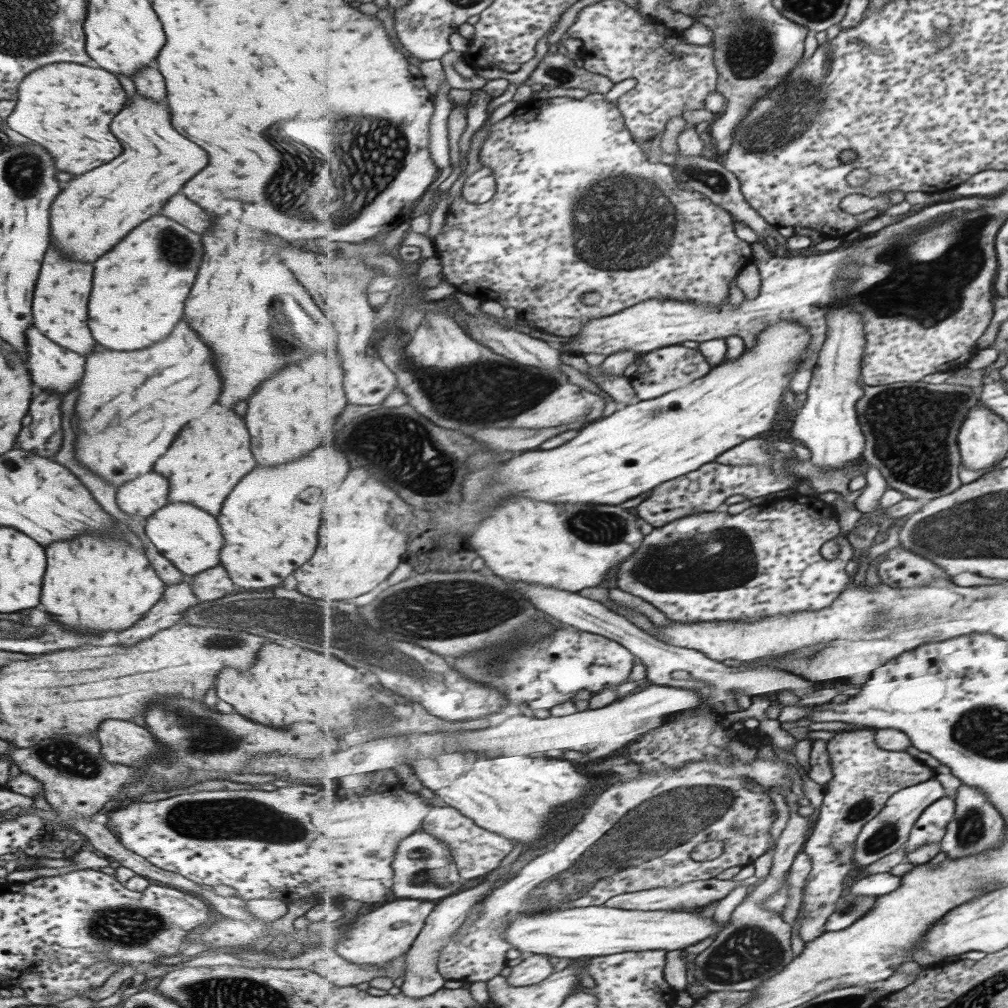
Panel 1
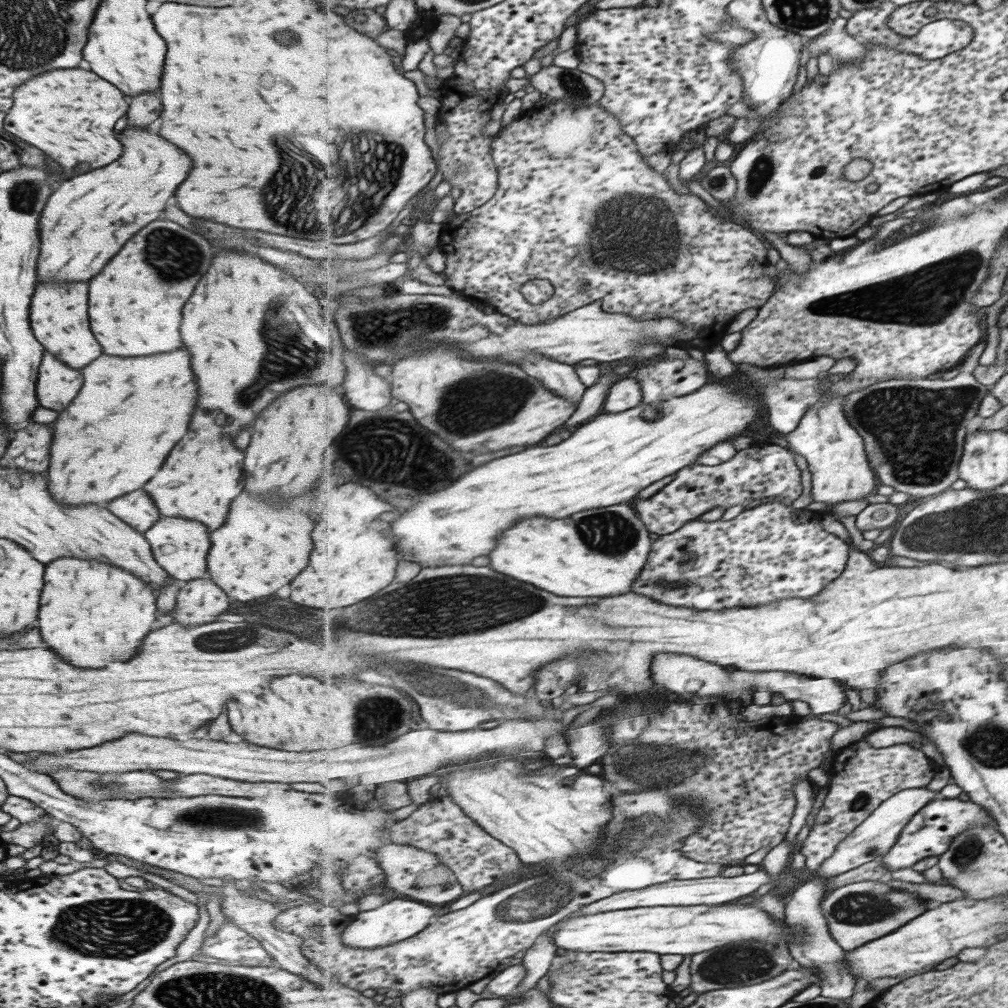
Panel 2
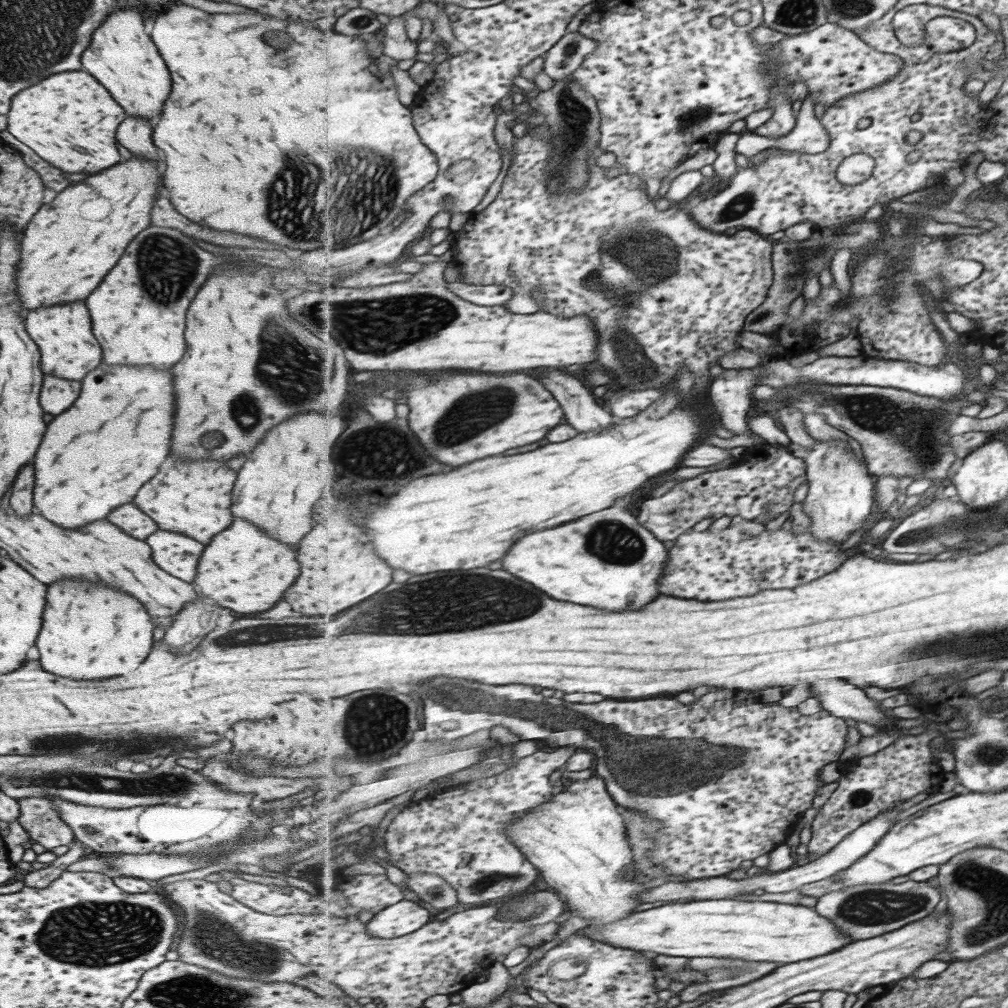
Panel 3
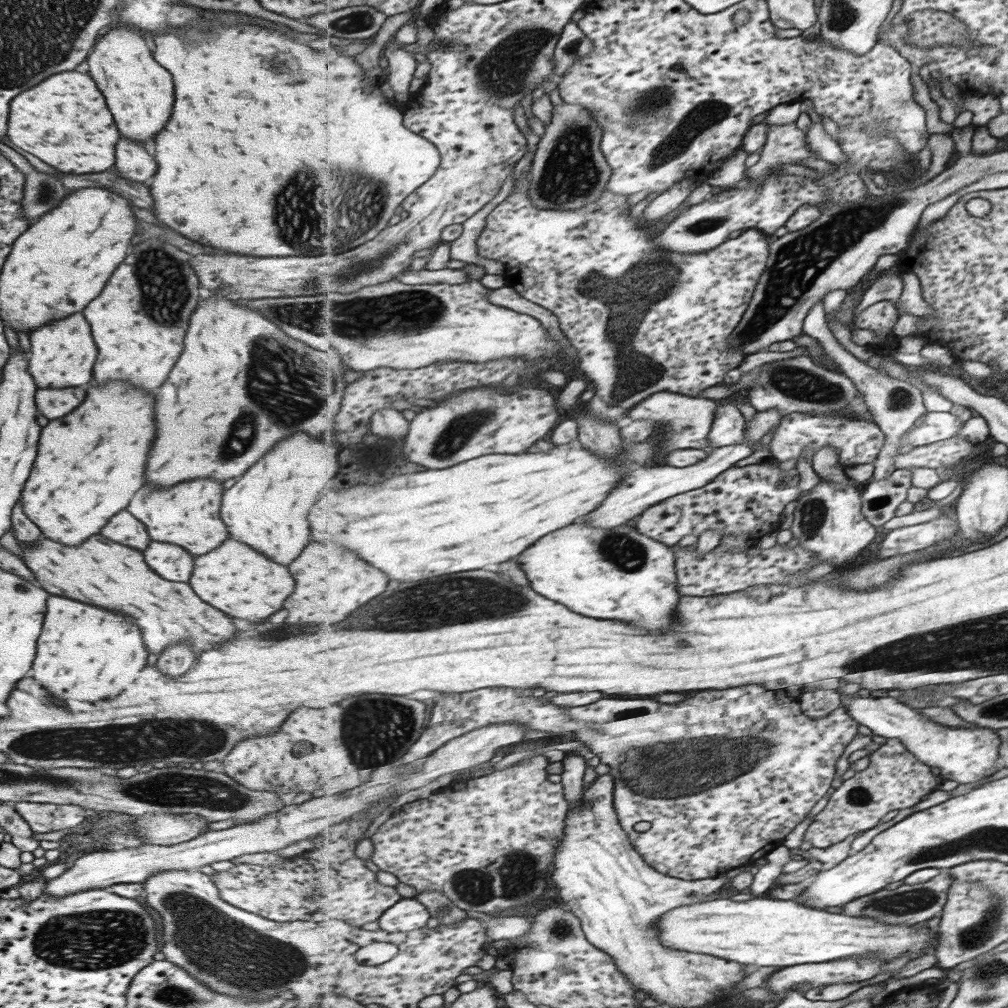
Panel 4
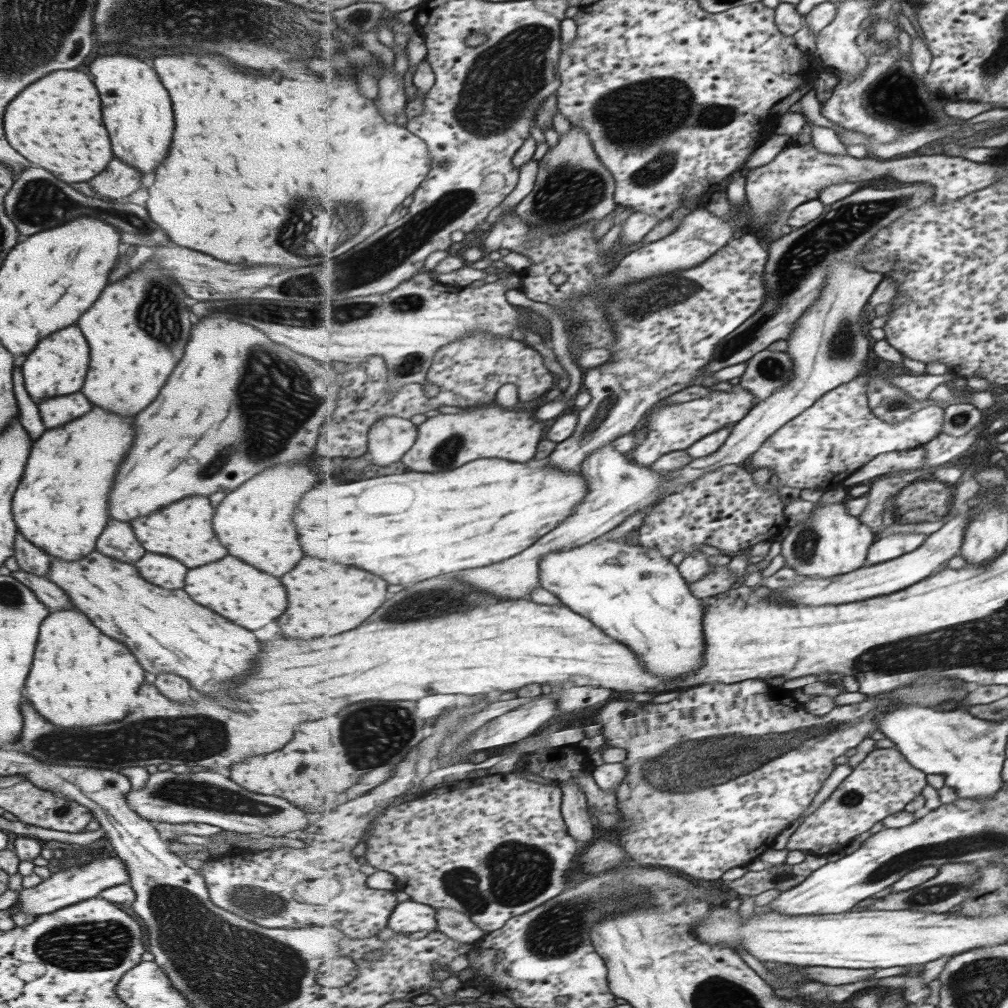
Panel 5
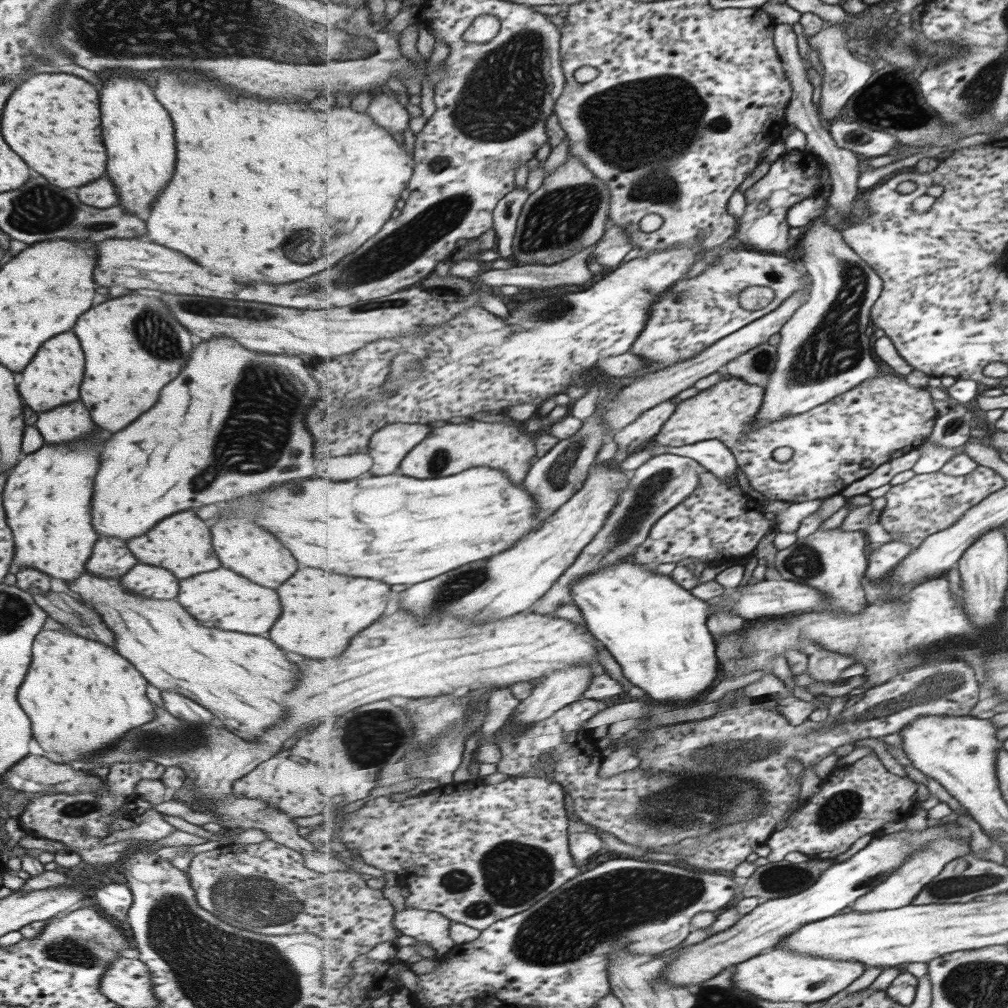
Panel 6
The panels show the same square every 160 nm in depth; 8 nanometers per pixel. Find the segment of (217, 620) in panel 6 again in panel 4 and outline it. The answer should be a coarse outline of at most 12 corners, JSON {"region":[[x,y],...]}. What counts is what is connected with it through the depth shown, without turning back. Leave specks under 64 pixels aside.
{"region":[[223,540],[186,582],[213,608],[255,624],[293,590],[287,568]]}

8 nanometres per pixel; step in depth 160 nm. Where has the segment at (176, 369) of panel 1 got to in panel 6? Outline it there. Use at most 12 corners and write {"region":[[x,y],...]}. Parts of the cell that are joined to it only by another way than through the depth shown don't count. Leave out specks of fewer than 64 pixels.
{"region":[[109,432],[25,454],[2,490],[21,567],[85,572]]}

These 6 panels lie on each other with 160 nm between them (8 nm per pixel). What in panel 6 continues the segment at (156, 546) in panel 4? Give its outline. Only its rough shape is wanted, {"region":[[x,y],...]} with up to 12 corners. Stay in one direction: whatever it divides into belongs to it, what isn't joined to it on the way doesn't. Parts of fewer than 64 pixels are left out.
{"region":[[137,563],[120,577],[126,591],[175,599],[170,570]]}

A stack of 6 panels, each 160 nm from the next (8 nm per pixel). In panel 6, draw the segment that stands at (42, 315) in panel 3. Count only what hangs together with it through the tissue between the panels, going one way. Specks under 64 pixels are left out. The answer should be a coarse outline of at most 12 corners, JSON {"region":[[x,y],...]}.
{"region":[[63,332],[45,340],[21,372],[33,412],[79,398],[83,354]]}

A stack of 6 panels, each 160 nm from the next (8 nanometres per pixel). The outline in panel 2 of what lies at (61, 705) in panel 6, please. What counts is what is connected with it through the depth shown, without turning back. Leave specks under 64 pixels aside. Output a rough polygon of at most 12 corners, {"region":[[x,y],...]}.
{"region":[[44,566],[40,638],[79,668],[123,662],[155,624],[138,576]]}

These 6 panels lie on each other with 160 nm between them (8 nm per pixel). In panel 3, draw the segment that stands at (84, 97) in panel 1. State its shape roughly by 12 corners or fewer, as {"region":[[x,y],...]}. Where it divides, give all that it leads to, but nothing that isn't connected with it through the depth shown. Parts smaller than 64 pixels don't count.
{"region":[[87,72],[11,98],[7,132],[63,172],[119,162],[123,108]]}

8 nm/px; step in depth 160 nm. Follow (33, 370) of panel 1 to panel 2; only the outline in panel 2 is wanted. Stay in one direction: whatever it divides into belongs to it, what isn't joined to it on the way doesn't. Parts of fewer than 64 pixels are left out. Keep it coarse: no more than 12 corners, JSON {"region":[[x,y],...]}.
{"region":[[43,351],[39,406],[59,413],[81,388],[81,372]]}

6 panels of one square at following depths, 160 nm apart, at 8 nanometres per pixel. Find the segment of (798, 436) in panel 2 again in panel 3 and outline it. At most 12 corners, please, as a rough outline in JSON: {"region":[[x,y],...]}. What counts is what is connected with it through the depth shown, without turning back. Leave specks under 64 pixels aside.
{"region":[[850,439],[789,442],[806,462],[808,529],[841,545],[875,510],[877,482]]}

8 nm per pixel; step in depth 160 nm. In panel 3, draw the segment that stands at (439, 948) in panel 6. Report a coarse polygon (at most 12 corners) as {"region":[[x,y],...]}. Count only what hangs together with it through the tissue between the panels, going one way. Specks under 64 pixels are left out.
{"region":[[403,900],[377,913],[366,931],[399,938],[429,924],[434,911]]}

